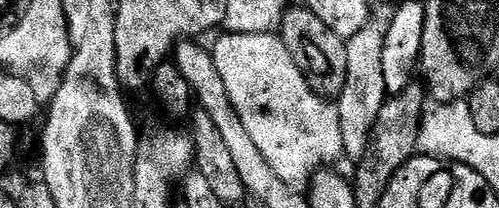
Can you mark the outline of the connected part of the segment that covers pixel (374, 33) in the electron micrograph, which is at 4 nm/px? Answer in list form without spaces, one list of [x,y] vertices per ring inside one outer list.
[[[387,17],[380,18],[377,22],[376,19],[369,20],[360,32],[347,39],[346,84],[335,107],[340,113],[344,154],[352,157],[352,160],[358,160],[366,152],[368,139],[371,138],[372,129],[378,120],[378,112],[382,112],[385,101],[389,97],[386,76],[382,76],[382,48],[386,40],[388,24]]]

